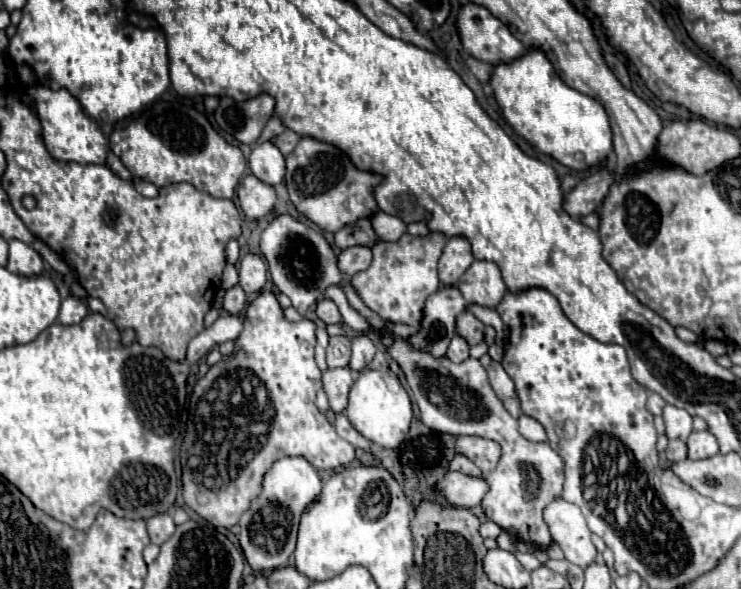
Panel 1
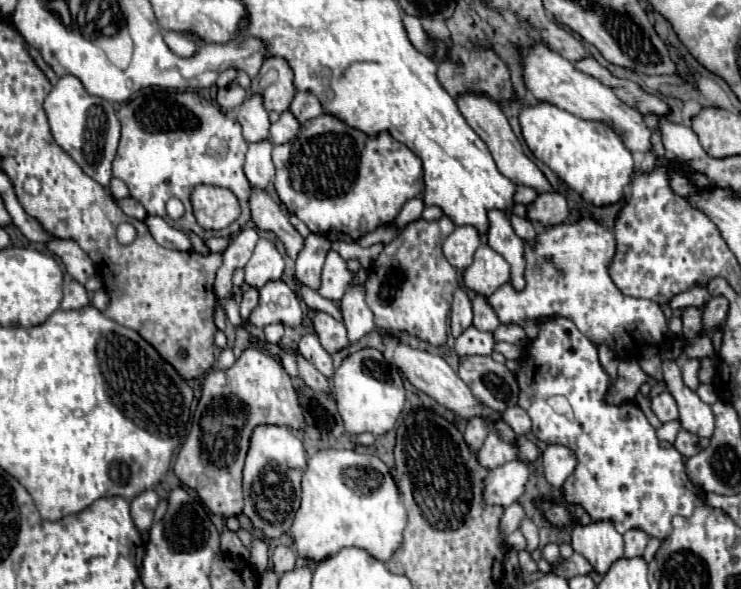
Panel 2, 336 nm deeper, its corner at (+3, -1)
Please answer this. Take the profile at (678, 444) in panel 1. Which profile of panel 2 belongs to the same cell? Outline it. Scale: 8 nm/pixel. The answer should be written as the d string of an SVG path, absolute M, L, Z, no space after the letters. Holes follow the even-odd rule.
M681 429L677 435L677 441L673 445L683 457L691 457L691 455L697 455L699 451L703 451L703 447L707 447L707 443L709 443L709 439L697 437L697 435Z

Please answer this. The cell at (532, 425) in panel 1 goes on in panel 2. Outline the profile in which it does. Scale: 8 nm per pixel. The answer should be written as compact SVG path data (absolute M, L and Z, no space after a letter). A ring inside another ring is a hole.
M511 407L507 411L503 411L503 421L517 433L517 435L525 435L531 431L531 417L527 415L525 409L521 407Z

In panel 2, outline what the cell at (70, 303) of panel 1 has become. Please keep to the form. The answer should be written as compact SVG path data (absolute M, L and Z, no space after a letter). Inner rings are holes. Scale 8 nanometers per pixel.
M71 281L69 285L65 285L61 309L81 309L85 305L89 305L89 295L87 295L85 287L77 281Z

